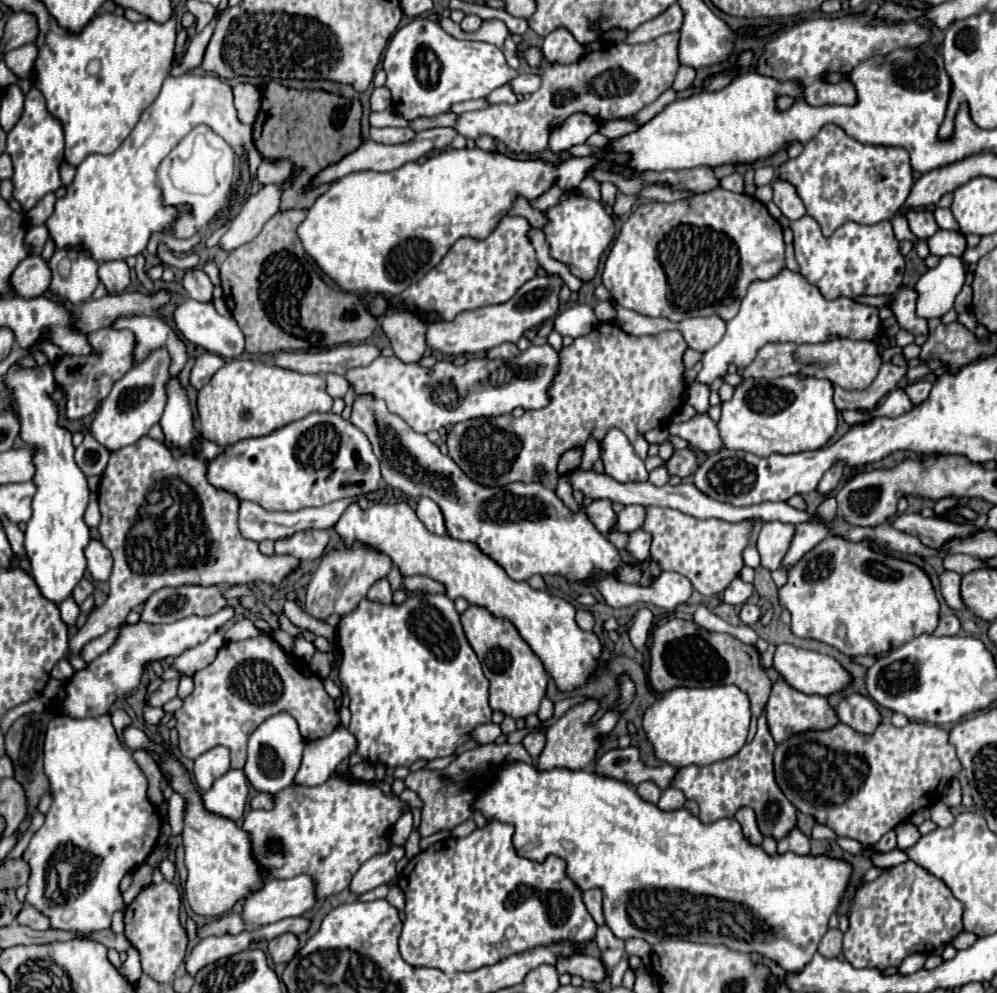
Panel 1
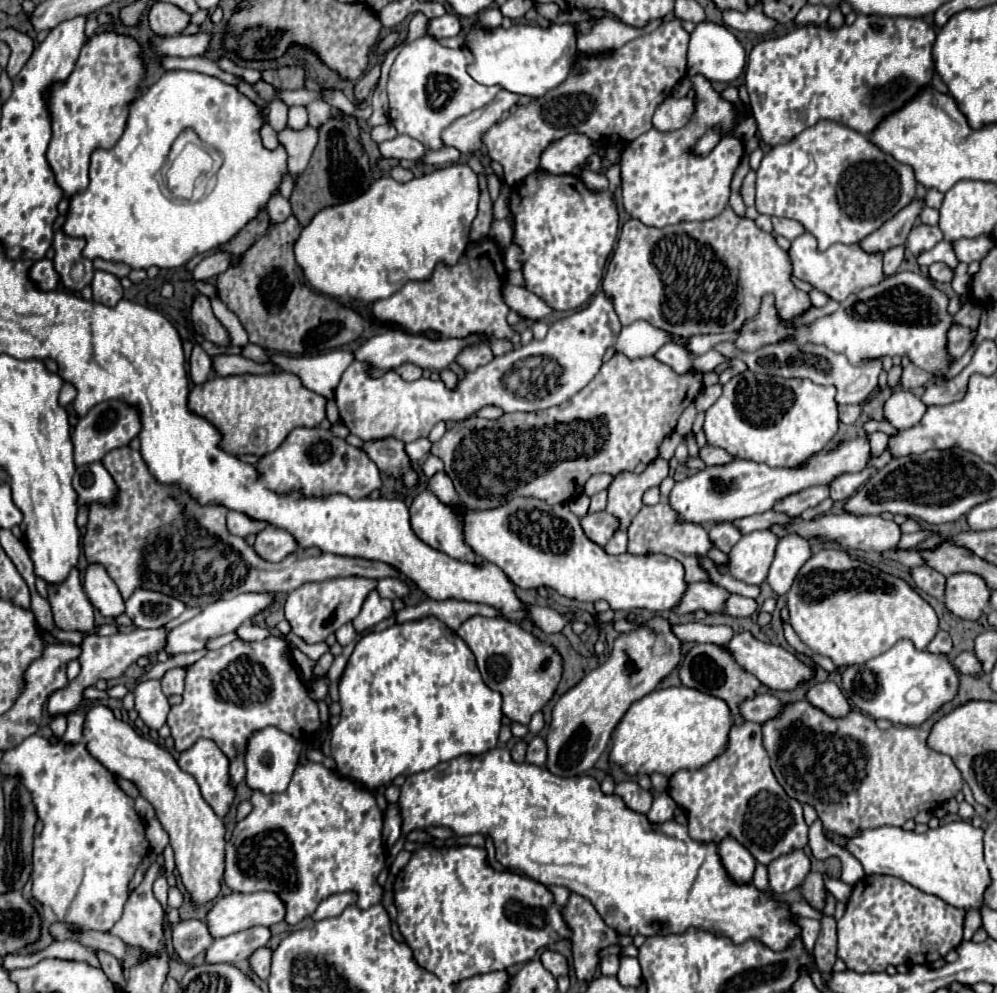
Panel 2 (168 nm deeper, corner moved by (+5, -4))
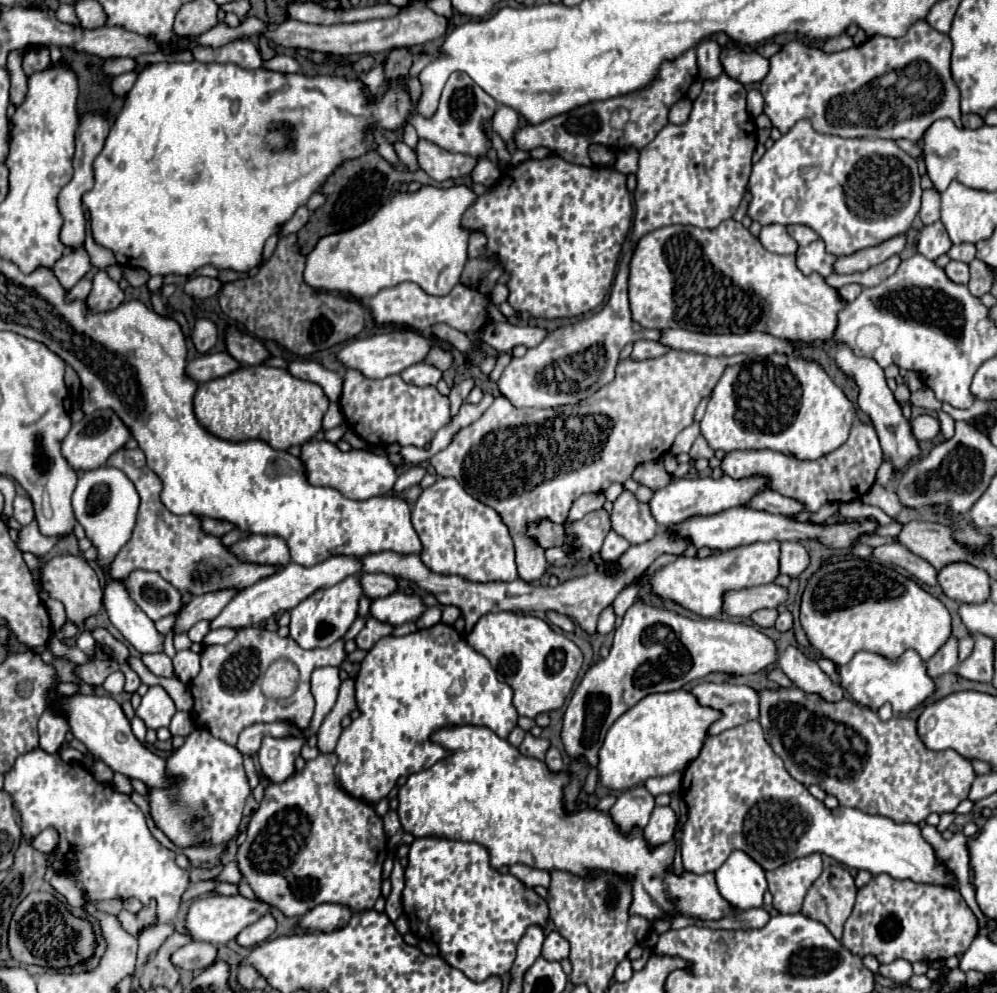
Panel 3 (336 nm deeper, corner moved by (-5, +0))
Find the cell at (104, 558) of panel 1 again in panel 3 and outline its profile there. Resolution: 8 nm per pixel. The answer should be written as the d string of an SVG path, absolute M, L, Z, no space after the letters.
M113 581L105 585L103 603L111 623L139 653L161 653L165 635L155 629L155 623L131 601L123 583Z

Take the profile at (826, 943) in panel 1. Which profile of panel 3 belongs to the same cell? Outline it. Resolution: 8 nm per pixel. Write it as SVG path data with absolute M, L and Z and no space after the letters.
M831 865L823 869L809 889L801 913L809 919L821 921L835 939L841 939L843 923L855 905L855 895L857 887L853 875L839 865Z

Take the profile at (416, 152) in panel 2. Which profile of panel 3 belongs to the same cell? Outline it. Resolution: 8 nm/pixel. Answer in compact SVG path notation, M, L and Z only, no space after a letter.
M419 139L417 159L419 159L419 167L435 181L469 177L477 165L477 159L471 159L469 155L463 153L449 153L427 139Z

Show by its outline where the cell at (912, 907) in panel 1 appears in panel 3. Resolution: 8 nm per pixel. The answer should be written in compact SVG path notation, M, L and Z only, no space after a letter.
M877 875L869 885L859 889L853 913L845 921L841 943L855 955L875 955L879 963L895 959L931 963L965 953L977 931L979 921L961 893L939 885L919 885Z

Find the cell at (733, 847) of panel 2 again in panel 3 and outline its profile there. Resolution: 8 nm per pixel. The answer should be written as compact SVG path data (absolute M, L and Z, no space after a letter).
M733 851L727 857L715 871L715 881L731 909L747 911L763 905L763 893L767 891L765 871L743 851Z

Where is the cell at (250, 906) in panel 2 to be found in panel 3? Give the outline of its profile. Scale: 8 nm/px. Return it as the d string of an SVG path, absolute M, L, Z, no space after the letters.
M207 895L199 897L191 903L187 917L185 917L185 931L193 941L207 941L213 945L225 945L227 941L235 939L247 925L255 923L259 917L269 913L269 905L261 901L249 901L243 895L223 897L223 895Z

